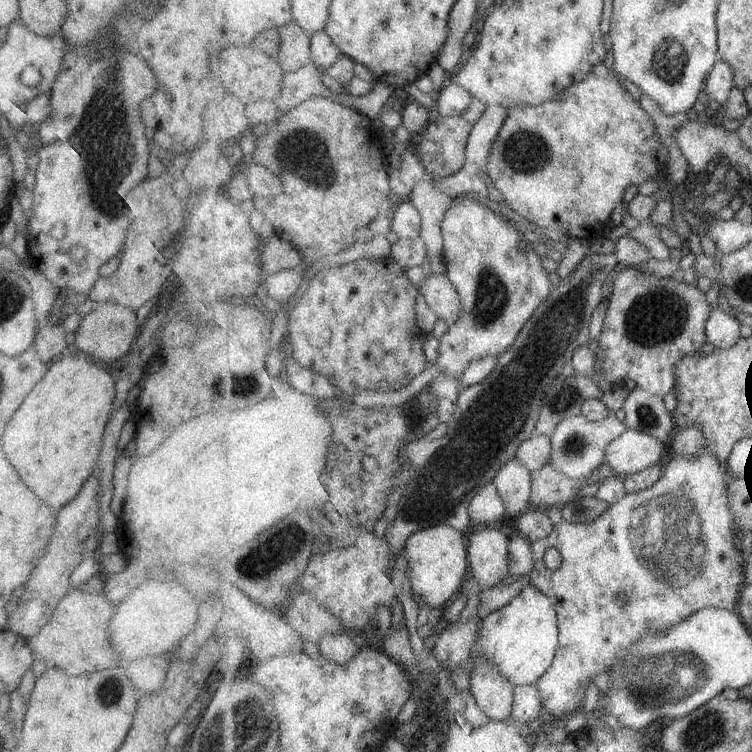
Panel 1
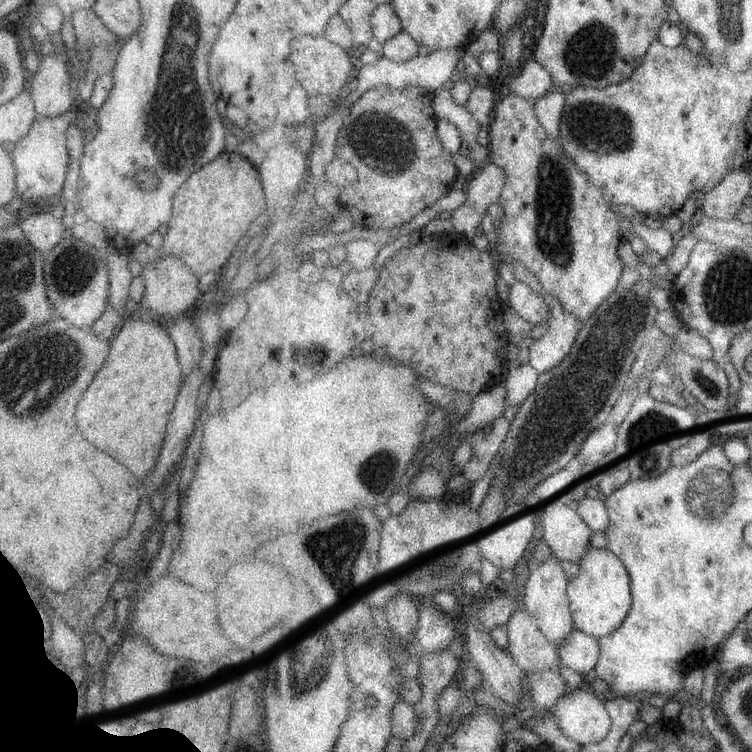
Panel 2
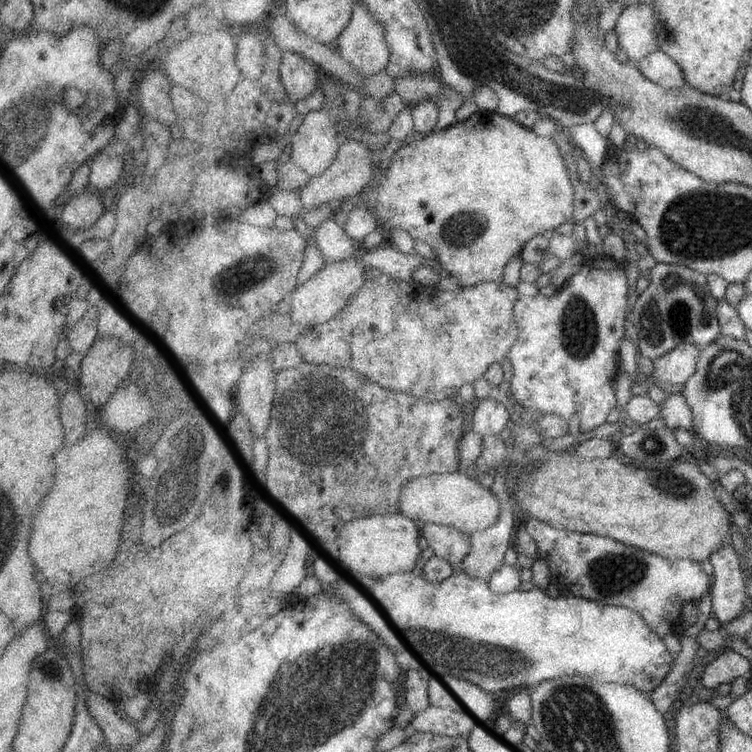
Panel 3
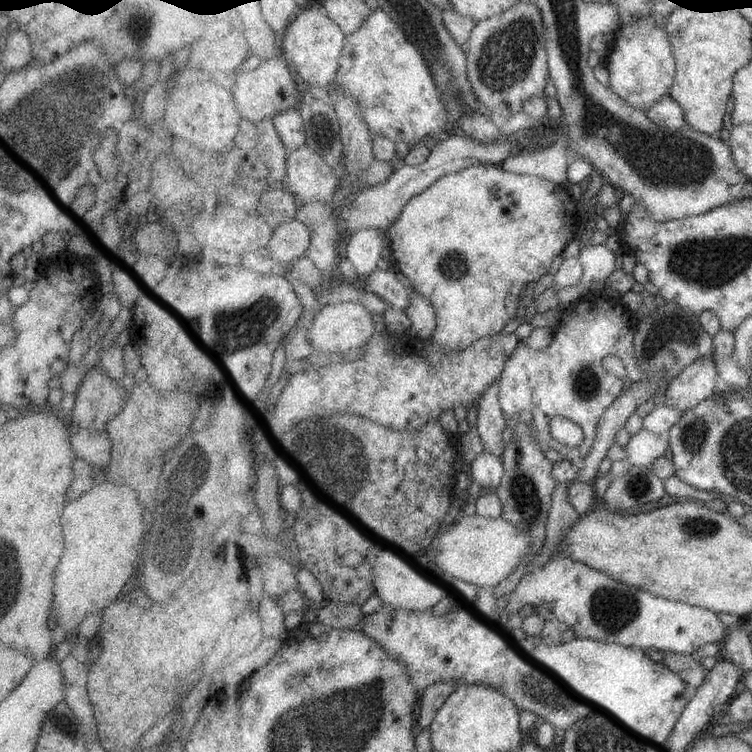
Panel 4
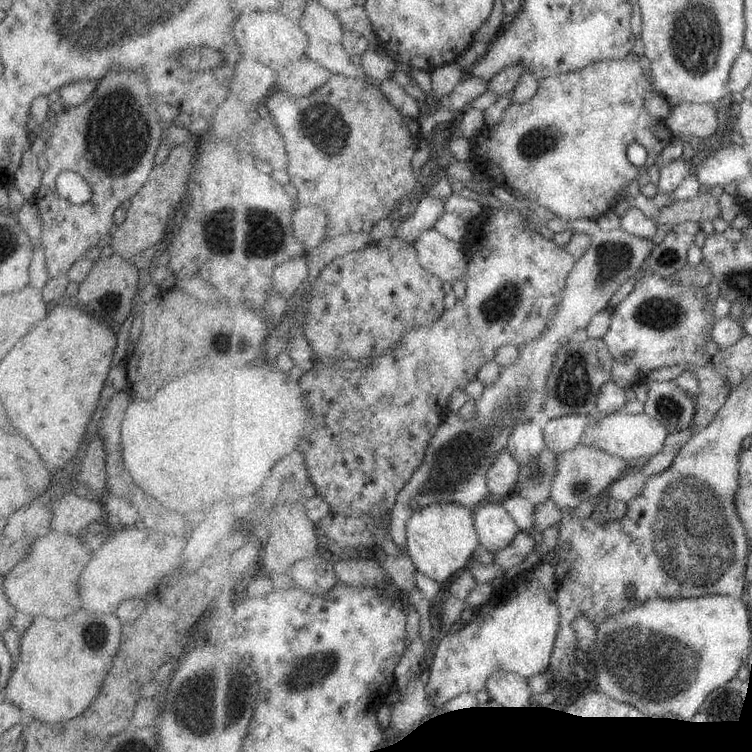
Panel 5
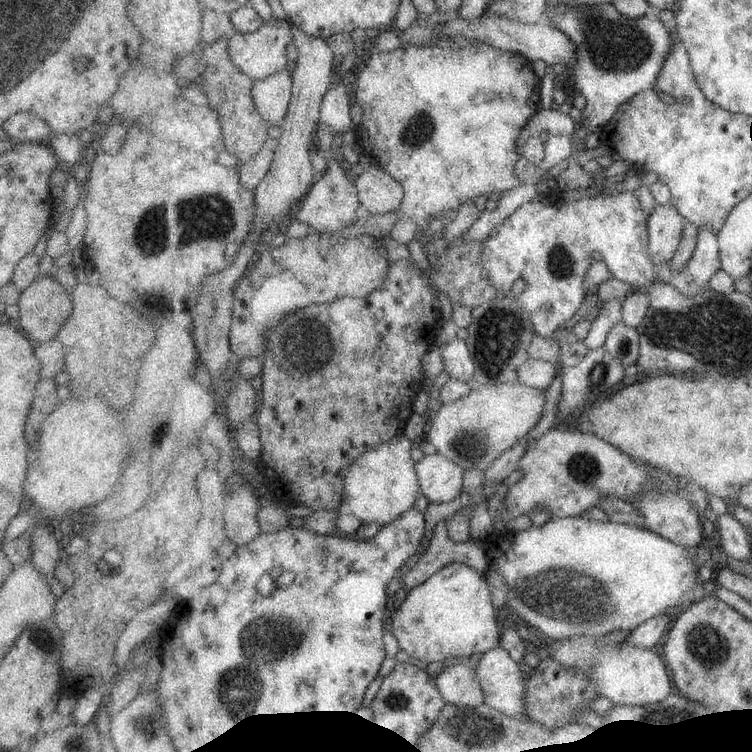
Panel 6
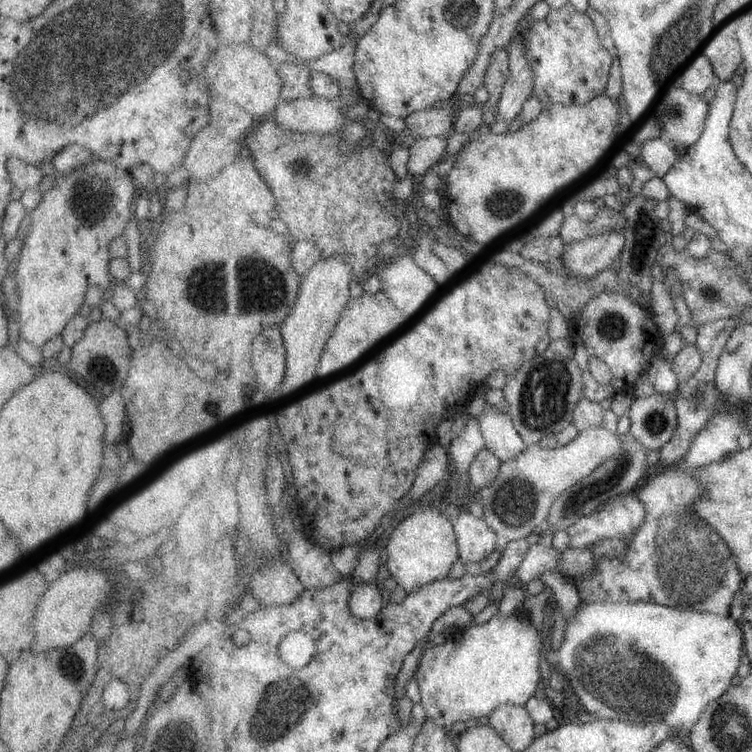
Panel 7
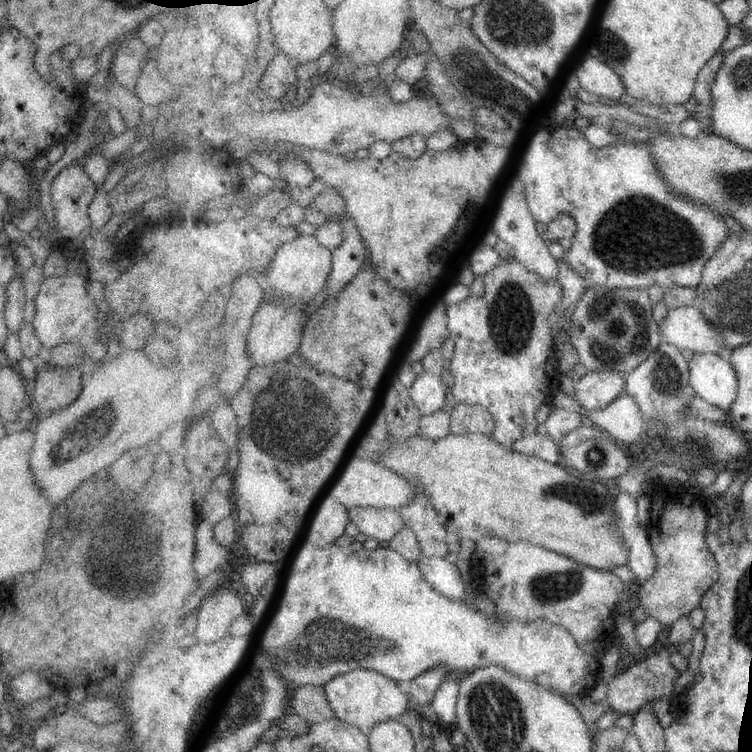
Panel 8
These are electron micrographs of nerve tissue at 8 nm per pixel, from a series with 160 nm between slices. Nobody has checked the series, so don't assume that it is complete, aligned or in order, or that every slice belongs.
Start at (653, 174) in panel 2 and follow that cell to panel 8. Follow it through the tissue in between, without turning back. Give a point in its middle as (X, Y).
(462, 217)

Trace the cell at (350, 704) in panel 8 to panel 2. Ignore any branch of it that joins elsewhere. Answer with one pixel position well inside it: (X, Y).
(602, 596)

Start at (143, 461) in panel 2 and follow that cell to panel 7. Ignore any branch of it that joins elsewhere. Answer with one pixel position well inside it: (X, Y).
(40, 460)

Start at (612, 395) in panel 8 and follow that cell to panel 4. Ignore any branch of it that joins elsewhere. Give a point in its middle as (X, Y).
(700, 381)

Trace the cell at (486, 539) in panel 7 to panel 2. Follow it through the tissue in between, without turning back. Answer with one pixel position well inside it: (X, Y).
(568, 534)

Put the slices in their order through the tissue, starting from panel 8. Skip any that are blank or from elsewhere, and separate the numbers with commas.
8, 3, 4, 6, 7, 5, 1, 2

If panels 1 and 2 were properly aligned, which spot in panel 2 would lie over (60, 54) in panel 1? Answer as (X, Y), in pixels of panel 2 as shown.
(122, 41)

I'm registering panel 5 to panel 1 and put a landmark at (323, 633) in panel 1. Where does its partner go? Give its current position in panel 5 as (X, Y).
(319, 588)

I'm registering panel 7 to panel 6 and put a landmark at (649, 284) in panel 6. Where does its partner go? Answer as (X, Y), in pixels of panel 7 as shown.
(689, 356)

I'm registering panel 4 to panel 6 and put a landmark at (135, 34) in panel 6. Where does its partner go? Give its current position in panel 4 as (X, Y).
(182, 138)

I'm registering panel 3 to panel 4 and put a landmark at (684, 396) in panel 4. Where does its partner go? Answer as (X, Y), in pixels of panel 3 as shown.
(688, 357)

